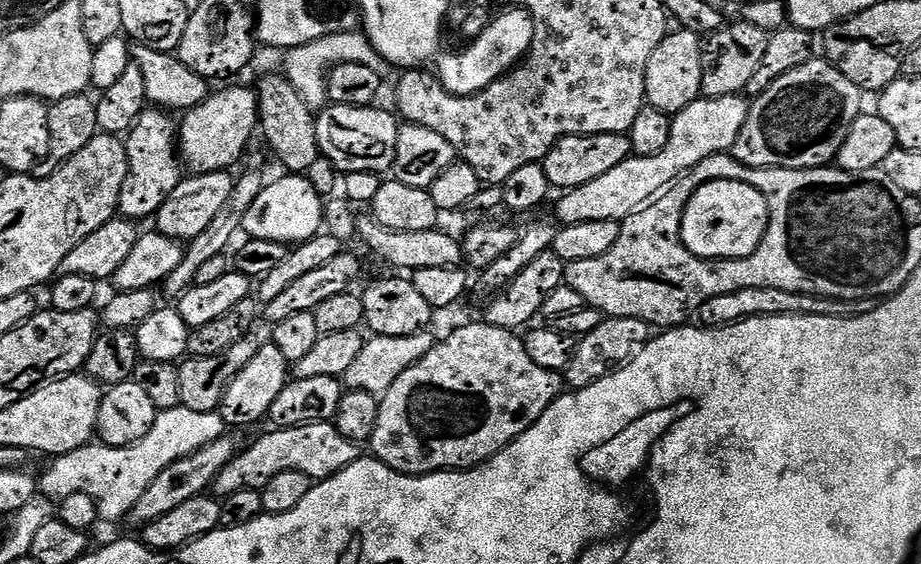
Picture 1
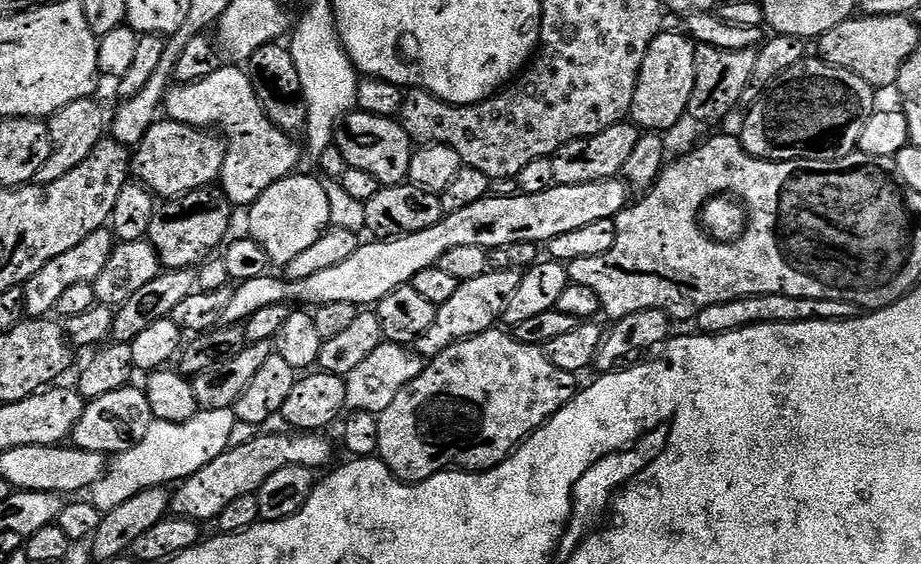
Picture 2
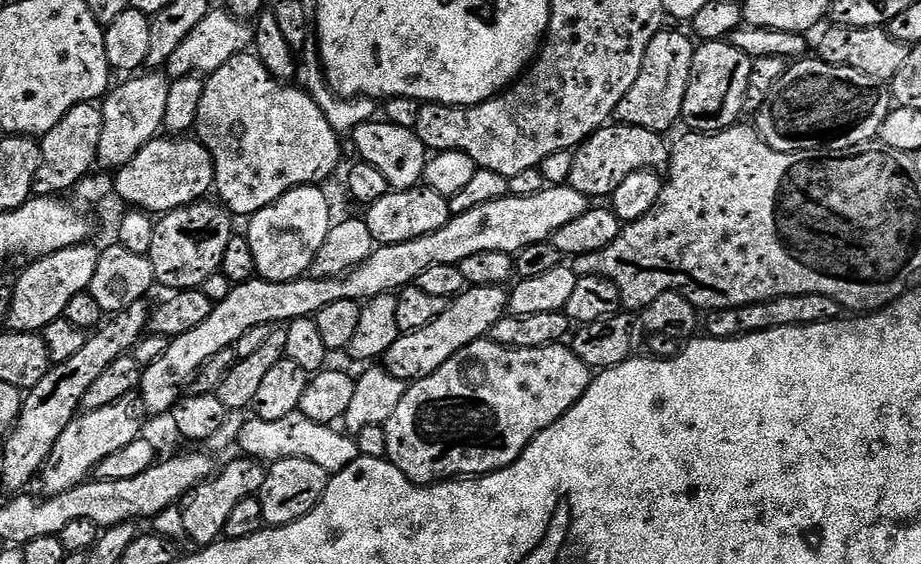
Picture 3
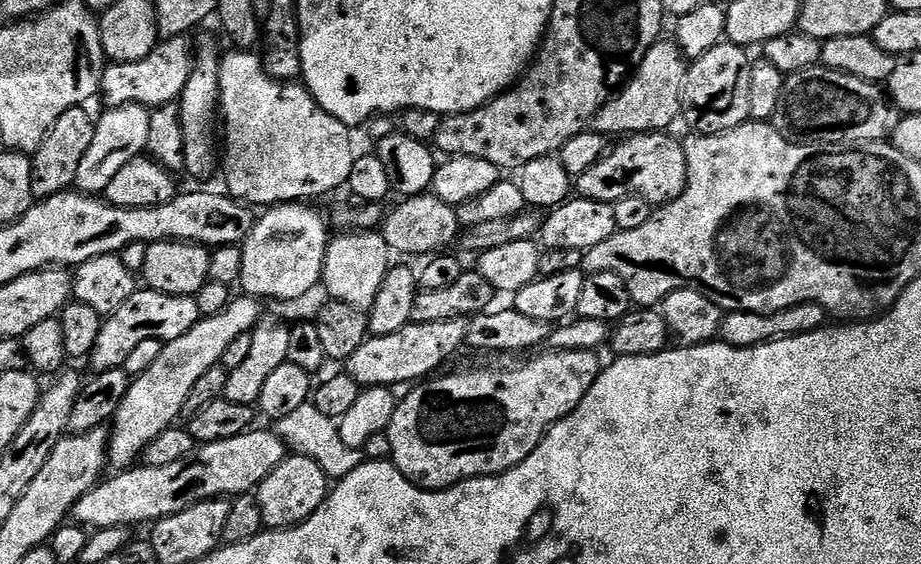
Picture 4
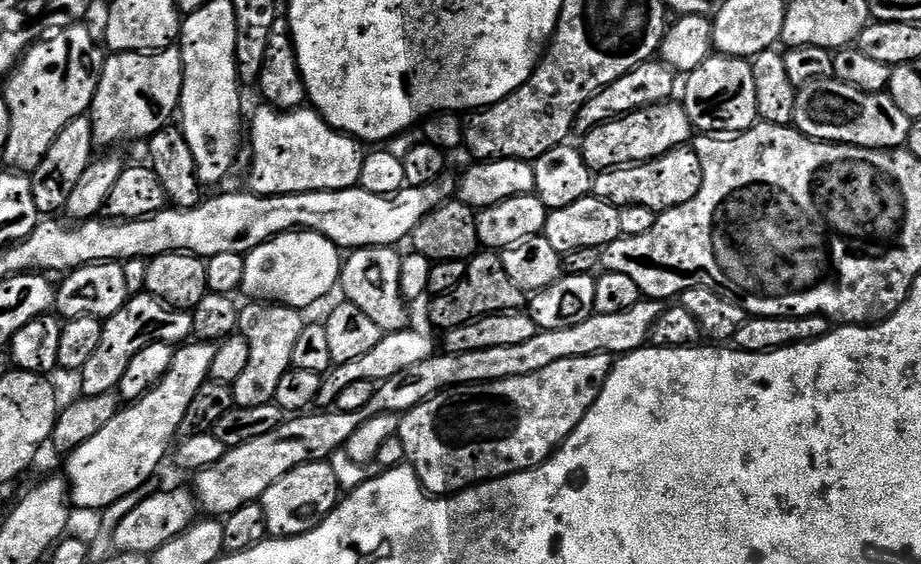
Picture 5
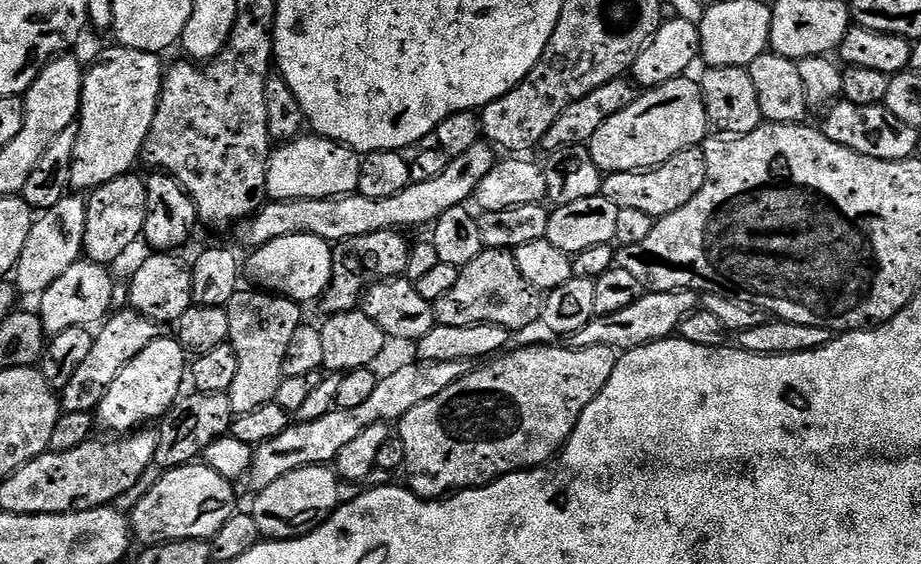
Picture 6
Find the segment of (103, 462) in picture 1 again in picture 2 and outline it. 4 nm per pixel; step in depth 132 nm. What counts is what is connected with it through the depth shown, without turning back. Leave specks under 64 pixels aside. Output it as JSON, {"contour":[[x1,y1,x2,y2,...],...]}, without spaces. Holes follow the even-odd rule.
{"contour":[[233,409,200,411,190,422,162,422,153,420,150,430,146,430,146,438,138,442,130,450,115,453,111,457,108,471,92,489,90,499,94,506,105,513,114,510,134,495,151,488,163,488,175,485,192,476,202,466,214,462,218,454,229,447,230,434,237,422]]}

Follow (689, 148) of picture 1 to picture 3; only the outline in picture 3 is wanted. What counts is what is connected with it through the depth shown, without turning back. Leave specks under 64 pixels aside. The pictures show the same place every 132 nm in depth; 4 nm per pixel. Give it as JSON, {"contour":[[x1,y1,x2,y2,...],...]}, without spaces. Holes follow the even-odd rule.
{"contour":[[548,186,543,192,533,196,509,194,501,200,486,202,486,206,474,206,474,210,466,210,466,214,453,216,446,226,442,226,442,230,434,234,426,234,410,242,377,247,372,256,366,258,362,266,348,273,346,278,301,278,290,282,270,282,257,278,235,285,222,303,213,307,206,322,175,337,169,343,166,354,162,354,162,358,144,368,144,376,138,389,138,399,143,411,153,412,156,416,163,412,164,415,171,413,172,407,180,401,182,390,187,389,198,374,202,362,206,362,206,358,214,358,218,350,235,346,238,338,242,338,246,330,254,330,254,326,284,326,290,320,315,317,316,312,322,310,322,306,330,306,330,302,363,302,383,292,399,293,401,288,415,285,422,270,439,264,460,265,463,260,470,258,470,254,482,254,490,250,515,254,531,244,551,241,554,233,588,211,589,207,589,197,567,186]]}

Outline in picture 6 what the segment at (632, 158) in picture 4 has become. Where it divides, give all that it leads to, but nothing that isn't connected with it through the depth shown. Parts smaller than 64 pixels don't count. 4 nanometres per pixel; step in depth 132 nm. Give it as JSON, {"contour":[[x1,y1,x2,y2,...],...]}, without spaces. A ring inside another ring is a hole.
{"contour":[[697,146,682,150,665,164,639,172,614,172,605,175,602,180,603,195,611,196,620,209,629,208,653,218,666,214,674,214,674,210,682,210,690,198,702,190,708,177,708,167,703,147]]}

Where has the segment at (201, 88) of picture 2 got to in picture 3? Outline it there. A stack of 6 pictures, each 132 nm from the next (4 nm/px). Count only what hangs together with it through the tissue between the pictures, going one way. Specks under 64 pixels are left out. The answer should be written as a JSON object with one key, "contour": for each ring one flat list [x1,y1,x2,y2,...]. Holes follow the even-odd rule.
{"contour":[[238,54,205,79,202,103,194,129,195,139,206,146,216,167,215,195,233,217,251,218,290,190,320,186,340,164,341,133,326,122,326,114,303,87,276,80,255,54]]}

